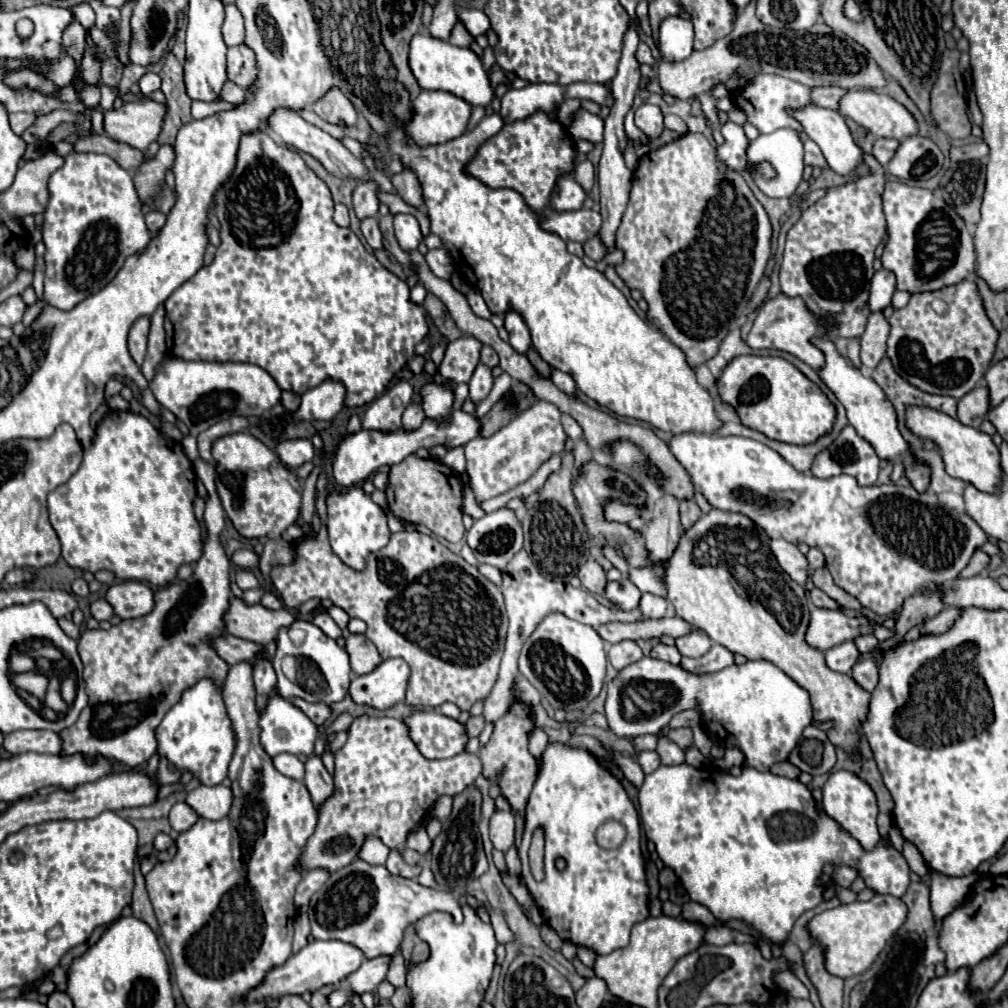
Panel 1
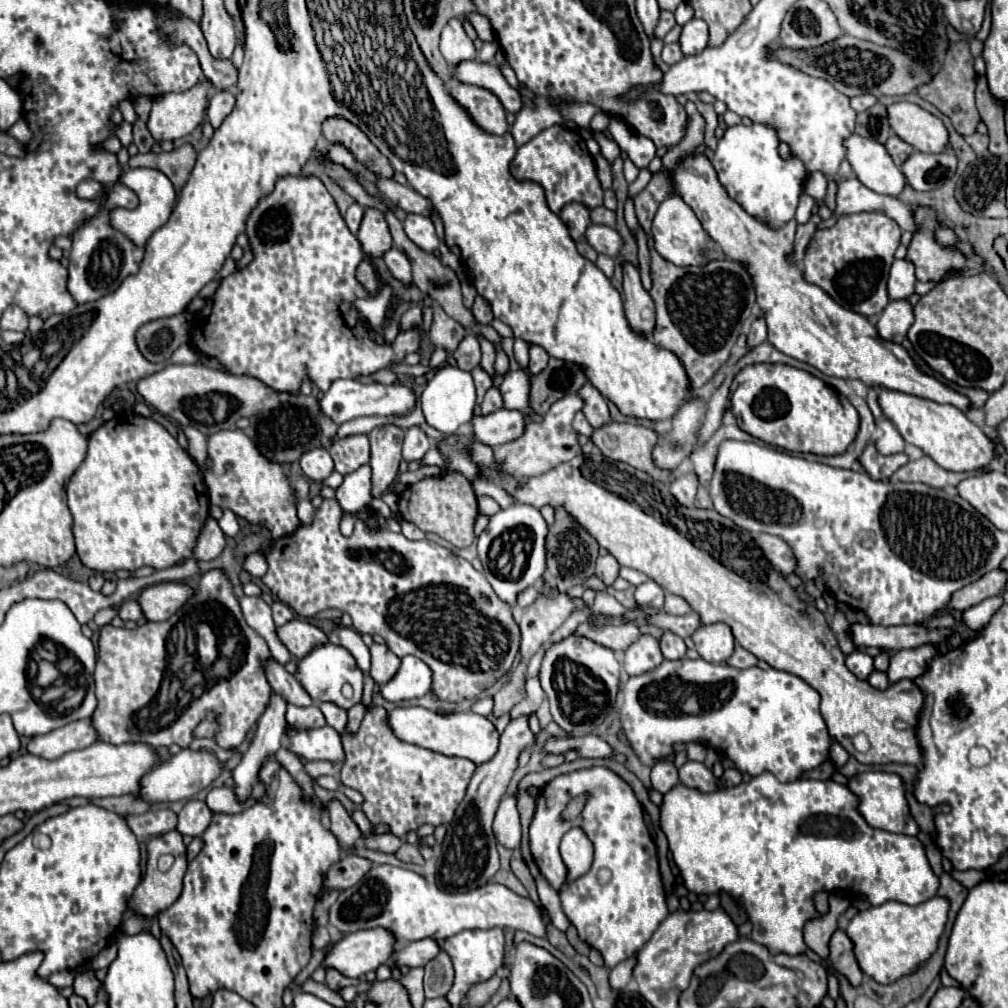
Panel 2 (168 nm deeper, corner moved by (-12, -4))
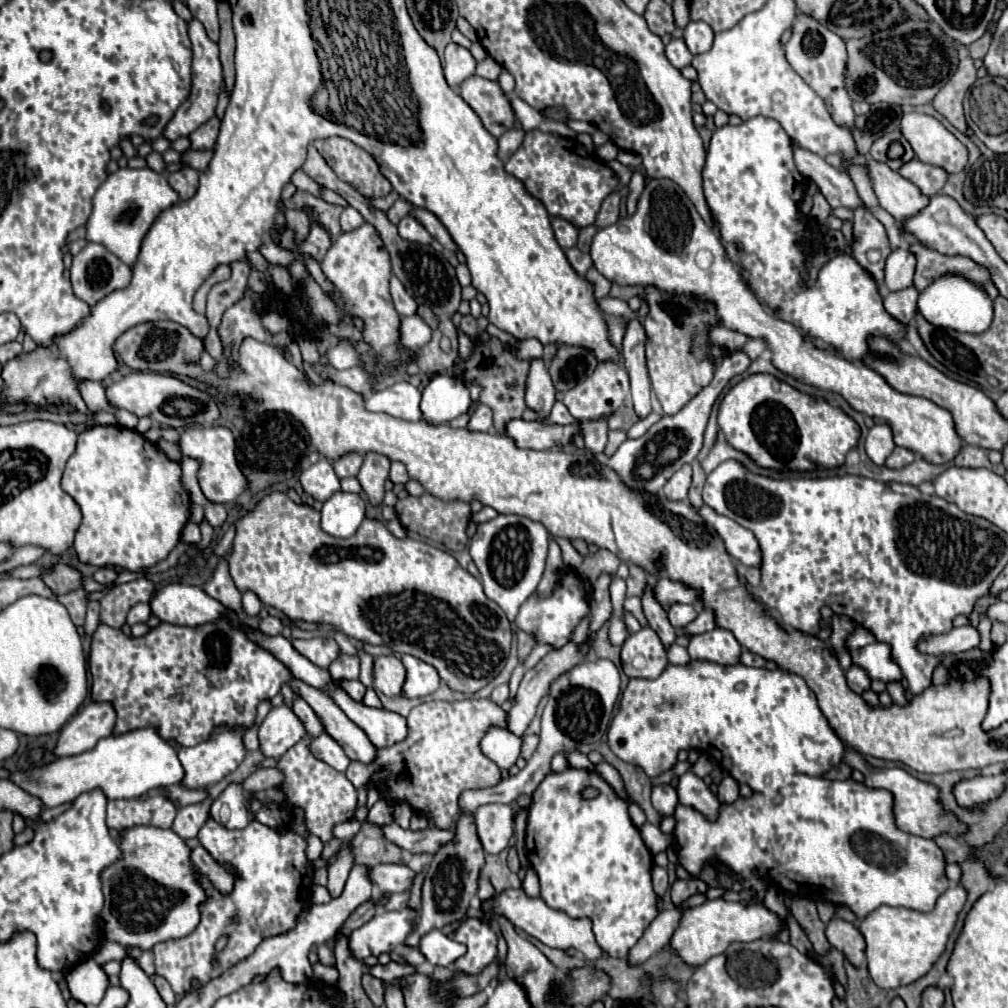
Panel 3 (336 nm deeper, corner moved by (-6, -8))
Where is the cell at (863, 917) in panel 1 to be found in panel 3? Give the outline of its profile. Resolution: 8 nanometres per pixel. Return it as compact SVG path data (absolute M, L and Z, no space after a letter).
M956 885L956 887L946 889L946 893L938 897L930 913L882 905L880 909L864 917L858 925L858 931L862 933L866 941L868 973L872 981L880 989L896 989L924 977L942 955L948 935L954 929L956 915L960 913L964 901L966 901L966 891L960 885Z

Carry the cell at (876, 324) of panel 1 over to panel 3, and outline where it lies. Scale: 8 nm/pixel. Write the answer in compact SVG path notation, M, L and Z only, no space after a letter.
M908 287L902 291L888 293L888 297L884 297L884 309L896 321L902 321L902 325L908 325L916 313L916 301L918 301L918 291L914 287Z

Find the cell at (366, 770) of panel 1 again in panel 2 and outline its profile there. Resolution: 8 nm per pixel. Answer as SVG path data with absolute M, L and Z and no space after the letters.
M370 707L358 733L342 737L342 743L346 751L342 783L358 789L364 795L362 811L372 815L372 823L388 823L396 837L404 837L410 829L418 829L424 823L434 827L448 825L476 771L476 765L468 759L448 757L396 739L392 729L388 729L382 707Z

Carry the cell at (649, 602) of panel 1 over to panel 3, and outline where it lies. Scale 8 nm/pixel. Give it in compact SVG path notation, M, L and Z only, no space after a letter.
M678 603L678 605L672 605L668 609L668 619L670 619L672 627L676 627L676 629L688 625L696 615L698 613L696 613L694 605L682 605L682 603Z

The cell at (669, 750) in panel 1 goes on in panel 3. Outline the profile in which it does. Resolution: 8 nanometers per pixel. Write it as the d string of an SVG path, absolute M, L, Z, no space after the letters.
M684 773L682 777L678 777L676 791L682 805L690 805L708 819L716 819L720 801L700 777L696 777L694 773Z

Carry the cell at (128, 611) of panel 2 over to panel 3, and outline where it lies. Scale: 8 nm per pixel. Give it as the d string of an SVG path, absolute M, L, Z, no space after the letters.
M138 603L138 605L134 605L134 607L130 609L126 621L128 621L128 625L134 625L134 623L144 623L148 617L150 617L150 607L148 607L148 603Z

